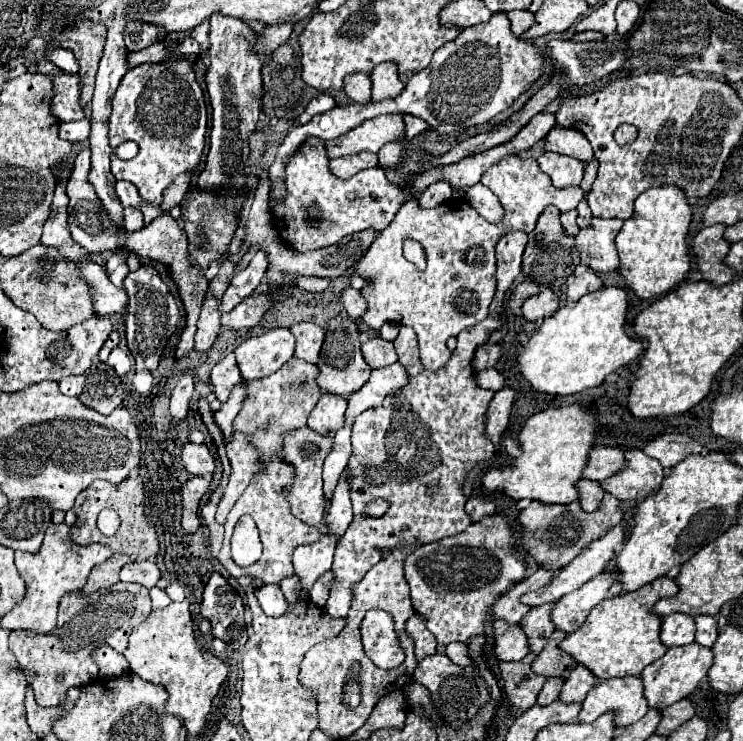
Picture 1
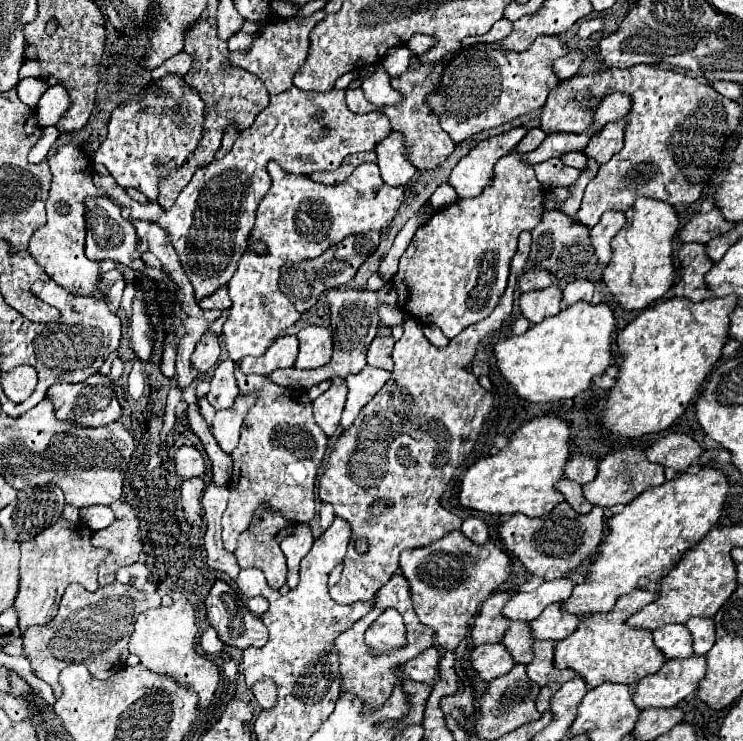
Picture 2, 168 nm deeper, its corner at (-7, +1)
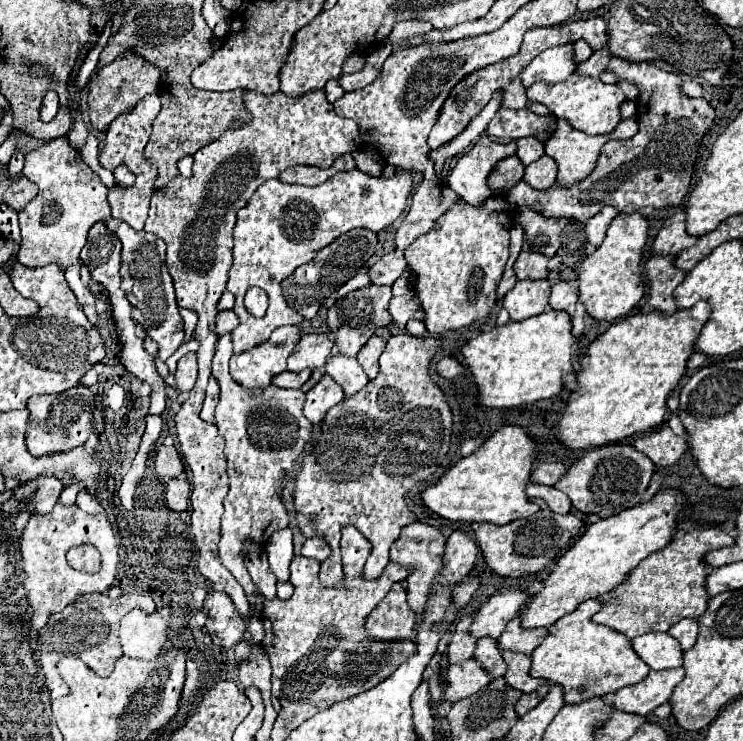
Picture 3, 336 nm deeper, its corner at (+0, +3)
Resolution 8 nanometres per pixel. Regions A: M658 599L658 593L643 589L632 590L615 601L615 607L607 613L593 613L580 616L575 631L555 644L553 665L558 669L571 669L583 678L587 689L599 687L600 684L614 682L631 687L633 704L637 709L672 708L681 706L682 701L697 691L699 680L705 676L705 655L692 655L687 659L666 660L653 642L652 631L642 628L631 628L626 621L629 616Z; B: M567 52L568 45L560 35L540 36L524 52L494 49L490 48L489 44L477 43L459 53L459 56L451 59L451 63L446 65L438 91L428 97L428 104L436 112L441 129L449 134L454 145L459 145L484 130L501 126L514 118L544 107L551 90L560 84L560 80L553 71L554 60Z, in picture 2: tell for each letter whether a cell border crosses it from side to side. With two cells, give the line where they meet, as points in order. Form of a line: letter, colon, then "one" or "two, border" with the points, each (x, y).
A: two, border (666, 660), (659, 669), (645, 675), (631, 688)
B: one

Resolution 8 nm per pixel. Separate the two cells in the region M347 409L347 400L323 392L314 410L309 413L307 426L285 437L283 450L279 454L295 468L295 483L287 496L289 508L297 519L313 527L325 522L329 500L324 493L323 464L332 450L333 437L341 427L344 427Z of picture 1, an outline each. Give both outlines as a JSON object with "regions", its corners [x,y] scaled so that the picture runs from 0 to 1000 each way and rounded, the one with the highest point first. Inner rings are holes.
{"regions":[[[[435,529],[425,549],[416,557],[413,576],[435,588],[448,591],[463,576],[468,541],[463,537]]],[[[412,575],[384,590],[381,607],[376,613],[397,632],[397,652],[386,669],[389,686],[400,700],[421,711],[437,704],[443,675],[436,665],[435,626],[447,603],[448,591],[424,584]]]]}

